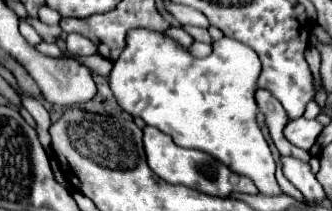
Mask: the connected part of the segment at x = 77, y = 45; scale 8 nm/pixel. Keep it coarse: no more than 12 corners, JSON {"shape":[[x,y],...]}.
{"shape":[[83,35],[65,37],[67,53],[75,57],[95,55],[93,43]]}

